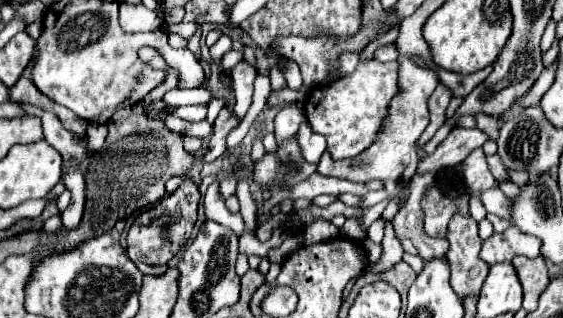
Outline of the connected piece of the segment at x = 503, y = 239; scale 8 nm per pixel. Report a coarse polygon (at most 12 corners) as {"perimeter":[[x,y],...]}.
{"perimeter":[[516,226],[482,242],[480,258],[490,266],[518,254],[540,256],[540,240]]}

